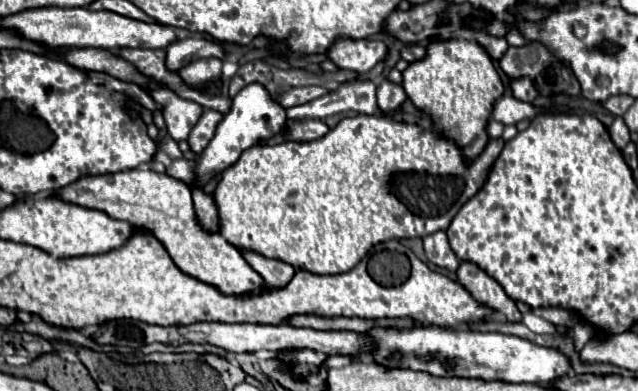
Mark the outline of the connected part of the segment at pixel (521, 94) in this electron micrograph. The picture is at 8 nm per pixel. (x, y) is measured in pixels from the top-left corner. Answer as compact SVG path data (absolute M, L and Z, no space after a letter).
M529 79L511 81L511 89L513 89L513 97L519 101L535 101L537 97L537 89L533 87L533 81Z

